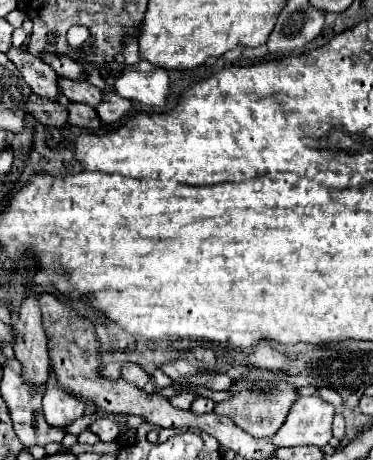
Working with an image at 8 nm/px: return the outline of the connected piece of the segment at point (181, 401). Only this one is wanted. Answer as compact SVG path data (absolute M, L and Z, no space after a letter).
M182 392L182 394L176 394L176 396L172 396L170 398L170 402L174 404L174 406L178 406L178 408L188 408L194 400L196 400L196 392Z

